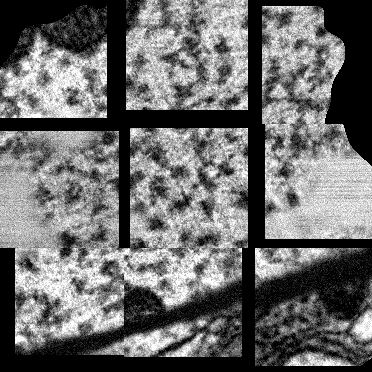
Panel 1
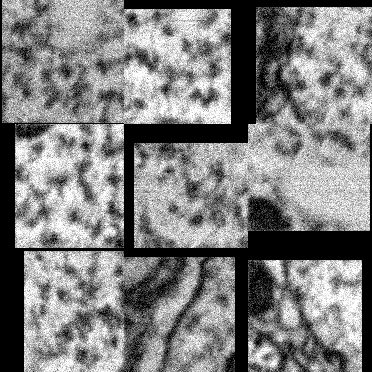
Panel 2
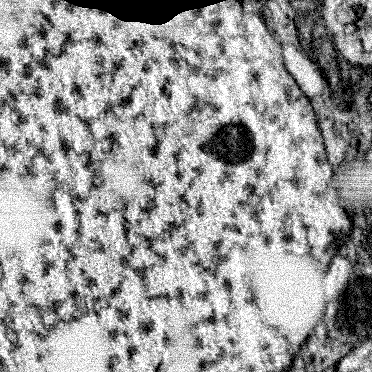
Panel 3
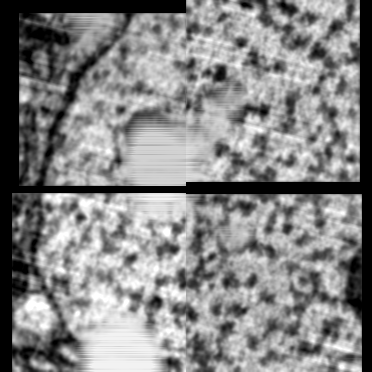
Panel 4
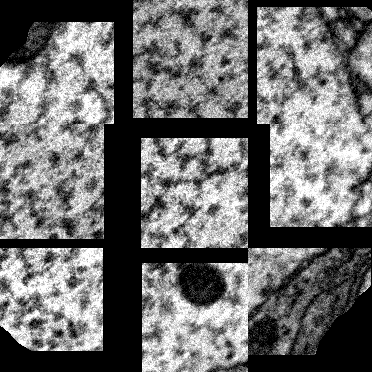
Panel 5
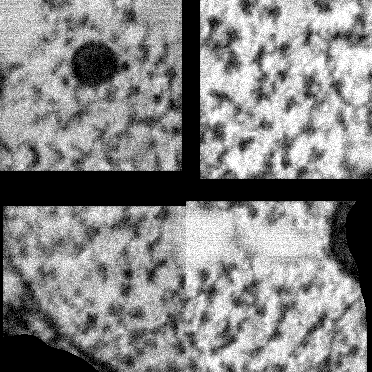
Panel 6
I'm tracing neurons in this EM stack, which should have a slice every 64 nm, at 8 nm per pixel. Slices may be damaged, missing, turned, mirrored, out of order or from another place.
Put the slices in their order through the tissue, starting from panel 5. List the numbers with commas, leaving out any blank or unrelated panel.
5, 3, 2, 1, 4, 6

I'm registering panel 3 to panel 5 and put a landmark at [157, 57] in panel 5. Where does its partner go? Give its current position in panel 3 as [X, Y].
[86, 293]

